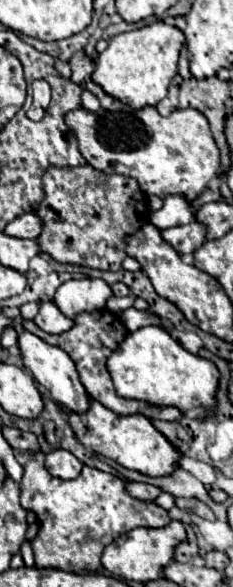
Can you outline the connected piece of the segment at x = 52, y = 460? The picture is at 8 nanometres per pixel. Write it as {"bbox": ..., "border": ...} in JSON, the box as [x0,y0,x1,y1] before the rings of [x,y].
{"bbox":[45,449,83,479],"border":[[[57,449],[57,451],[51,451],[47,455],[45,467],[47,467],[47,471],[53,477],[59,477],[59,479],[75,479],[81,473],[83,463],[71,451]]]}

